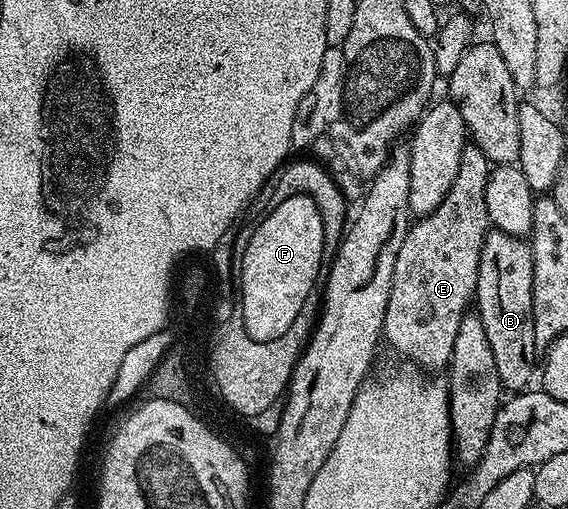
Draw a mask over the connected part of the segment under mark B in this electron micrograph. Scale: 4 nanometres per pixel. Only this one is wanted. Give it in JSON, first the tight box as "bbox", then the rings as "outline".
{"bbox":[474,229,536,393],"outline":[[[496,229],[488,230],[481,245],[481,265],[477,273],[474,302],[477,313],[485,325],[489,345],[493,348],[493,361],[497,364],[497,377],[508,392],[519,393],[528,386],[531,379],[531,366],[536,366],[535,350],[535,310],[533,309],[533,253],[530,242],[518,235],[510,235]]]}

